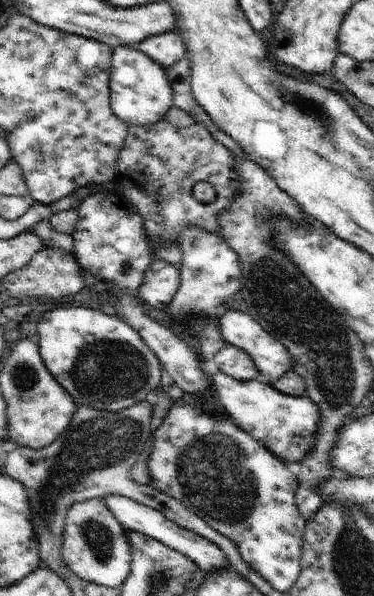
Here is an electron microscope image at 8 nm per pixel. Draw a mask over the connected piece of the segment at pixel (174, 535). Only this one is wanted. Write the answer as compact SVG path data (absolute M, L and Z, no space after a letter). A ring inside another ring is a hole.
M109 495L103 497L103 503L107 505L109 511L113 512L113 517L116 517L121 522L121 525L123 525L127 532L136 531L144 533L164 543L167 547L171 547L171 549L183 553L185 557L189 557L197 563L202 576L209 575L209 573L219 573L221 569L232 568L231 561L229 561L227 555L221 551L221 547L217 547L215 543L211 543L211 541L197 535L197 533L179 527L179 525L169 521L169 519L156 509L137 503L137 501L123 495Z

